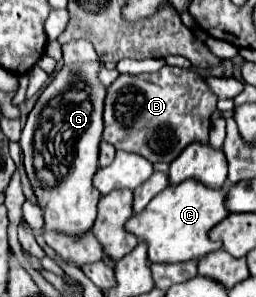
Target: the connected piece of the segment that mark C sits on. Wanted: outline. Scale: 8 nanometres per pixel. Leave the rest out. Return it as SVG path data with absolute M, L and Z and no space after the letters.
M183 181L183 185L169 185L157 197L153 197L141 213L135 213L125 223L125 229L149 245L151 263L179 263L189 259L201 259L203 255L221 249L219 243L213 243L209 239L209 229L229 215L225 207L225 197L225 189L203 189L199 181Z

